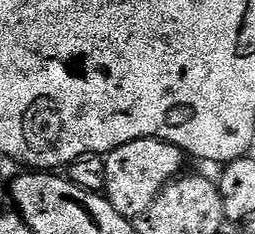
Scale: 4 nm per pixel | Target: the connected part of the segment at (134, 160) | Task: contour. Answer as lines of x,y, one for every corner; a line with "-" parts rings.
134,140
106,153
107,187
105,195
117,214
134,218
140,216
156,198
159,191
184,171
185,154
177,145
163,140

